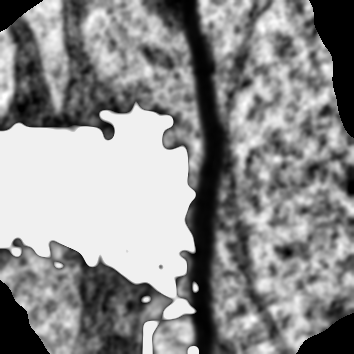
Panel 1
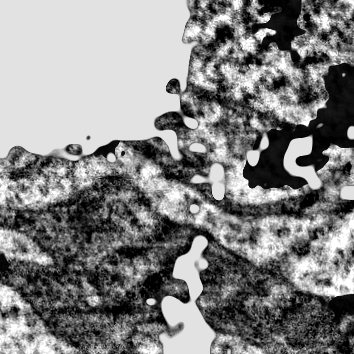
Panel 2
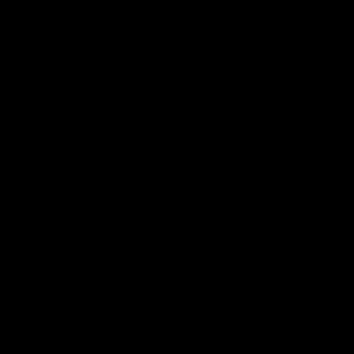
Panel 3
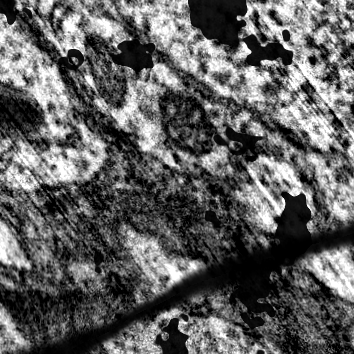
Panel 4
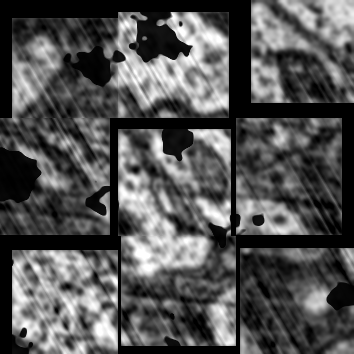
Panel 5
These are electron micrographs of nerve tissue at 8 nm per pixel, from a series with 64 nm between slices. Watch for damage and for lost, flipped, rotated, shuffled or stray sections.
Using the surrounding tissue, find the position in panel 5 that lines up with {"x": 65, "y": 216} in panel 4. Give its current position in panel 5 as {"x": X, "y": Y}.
{"x": 178, "y": 309}

